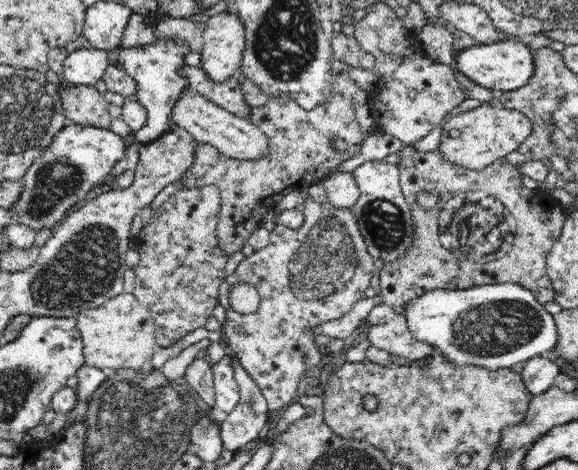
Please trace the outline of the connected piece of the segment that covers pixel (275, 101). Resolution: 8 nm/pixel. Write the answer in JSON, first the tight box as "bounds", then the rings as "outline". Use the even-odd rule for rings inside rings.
{"bounds":[178,58,368,259],"outline":[[[336,58],[332,65],[332,73],[335,75],[331,88],[331,97],[328,104],[316,106],[308,111],[301,108],[294,101],[292,93],[286,93],[280,96],[270,96],[267,104],[262,107],[251,107],[249,116],[245,117],[250,123],[254,123],[268,137],[268,148],[265,154],[258,156],[256,160],[242,160],[241,158],[230,158],[211,144],[197,143],[194,150],[194,161],[187,172],[180,176],[178,183],[180,188],[193,189],[212,185],[218,187],[221,196],[220,218],[216,227],[216,236],[220,250],[225,252],[225,256],[230,259],[236,252],[241,251],[246,244],[249,244],[250,235],[263,224],[263,218],[266,213],[273,210],[292,190],[302,190],[304,186],[308,189],[311,184],[322,180],[327,176],[334,166],[340,162],[356,156],[360,152],[361,146],[368,137],[368,134],[362,132],[362,127],[356,118],[354,104],[366,105],[366,91],[358,87],[356,82],[350,77],[350,66],[340,59]],[[338,141],[344,141],[346,150],[336,150],[333,144]]]}

